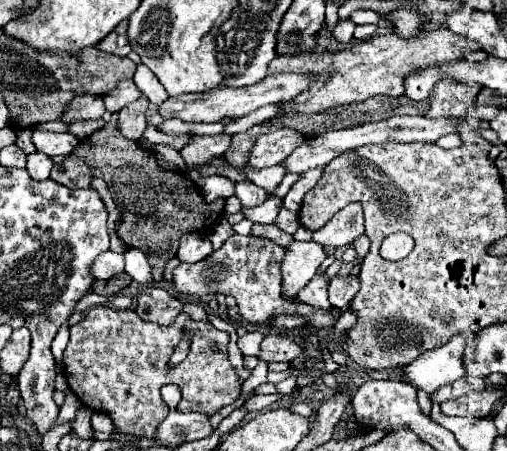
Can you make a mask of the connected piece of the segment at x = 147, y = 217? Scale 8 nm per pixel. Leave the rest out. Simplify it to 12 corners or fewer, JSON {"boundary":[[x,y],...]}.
{"boundary":[[112,119],[72,153],[108,183],[118,237],[164,279],[186,233],[210,229],[186,173],[166,171]]}

